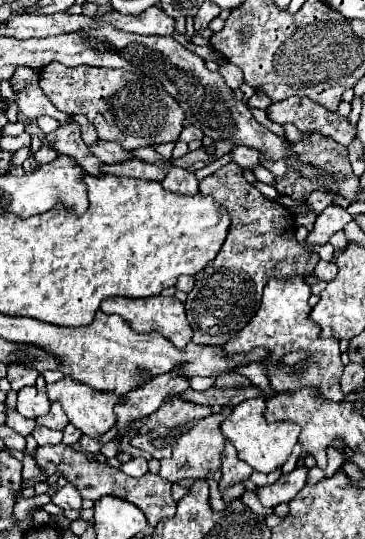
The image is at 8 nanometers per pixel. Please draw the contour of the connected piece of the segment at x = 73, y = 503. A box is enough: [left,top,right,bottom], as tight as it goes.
[51,483,81,509]

